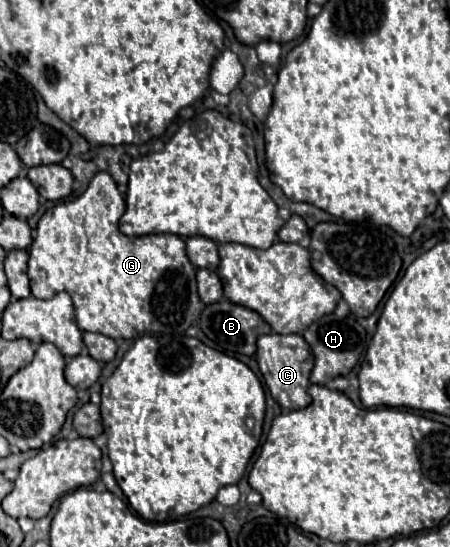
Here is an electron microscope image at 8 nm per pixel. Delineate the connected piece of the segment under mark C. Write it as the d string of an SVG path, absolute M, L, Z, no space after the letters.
M262 335L258 337L258 351L256 351L256 361L260 367L260 373L266 381L266 387L272 395L272 399L282 407L282 409L304 409L310 405L310 373L314 367L314 357L310 353L310 345L304 341L302 335Z

